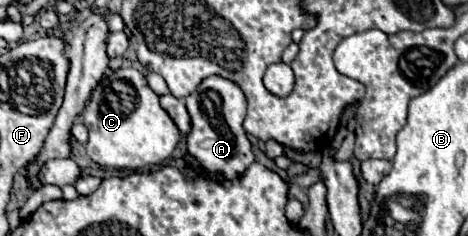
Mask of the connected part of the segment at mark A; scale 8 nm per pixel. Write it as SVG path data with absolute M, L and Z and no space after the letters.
M212 75L206 77L196 87L196 91L186 97L186 107L192 117L192 131L186 139L190 155L194 155L210 173L222 173L226 179L240 177L248 169L248 165L254 163L250 141L246 137L246 131L242 129L242 121L246 115L244 91L234 81Z

